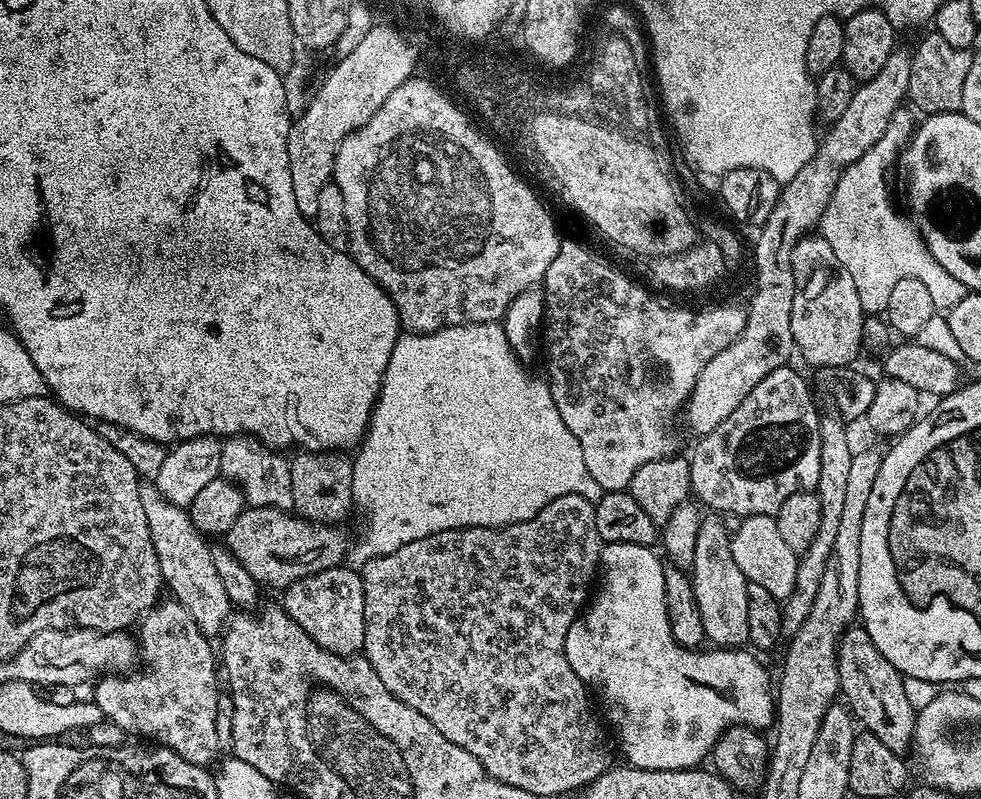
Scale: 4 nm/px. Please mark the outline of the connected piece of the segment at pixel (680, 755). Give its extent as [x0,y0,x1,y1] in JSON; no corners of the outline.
[564,544,774,770]

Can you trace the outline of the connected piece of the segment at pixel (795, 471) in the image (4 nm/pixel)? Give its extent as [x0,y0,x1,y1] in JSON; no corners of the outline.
[690,366,822,518]

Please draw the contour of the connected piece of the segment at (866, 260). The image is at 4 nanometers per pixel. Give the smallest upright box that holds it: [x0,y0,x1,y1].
[820,106,928,315]

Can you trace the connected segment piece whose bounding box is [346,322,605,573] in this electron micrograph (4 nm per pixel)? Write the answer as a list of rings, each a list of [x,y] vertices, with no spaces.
[[[497,322],[494,324],[459,324],[458,326],[450,326],[443,328],[437,332],[408,332],[396,337],[396,345],[390,354],[390,362],[384,371],[382,378],[382,386],[380,387],[380,396],[376,399],[376,406],[372,409],[372,419],[368,425],[368,431],[359,445],[358,451],[355,453],[352,461],[352,498],[357,509],[361,508],[364,511],[364,524],[368,529],[361,534],[360,537],[355,537],[354,543],[349,547],[346,557],[347,567],[353,568],[358,573],[363,573],[364,567],[367,566],[369,560],[378,558],[382,554],[392,554],[394,550],[402,550],[402,546],[406,546],[410,542],[414,542],[418,538],[426,538],[438,534],[442,530],[450,530],[451,528],[502,528],[505,524],[517,524],[523,520],[532,520],[543,510],[550,502],[554,502],[558,498],[562,498],[566,494],[578,494],[582,498],[593,502],[604,497],[605,491],[598,486],[598,482],[590,480],[590,470],[586,470],[586,458],[582,458],[582,446],[578,442],[578,438],[574,438],[574,434],[570,434],[570,430],[566,426],[566,422],[562,422],[562,414],[558,414],[558,406],[554,406],[554,398],[552,391],[548,389],[547,383],[543,379],[535,380],[526,369],[520,364],[515,352],[512,351],[510,342],[504,333],[503,323]]]

